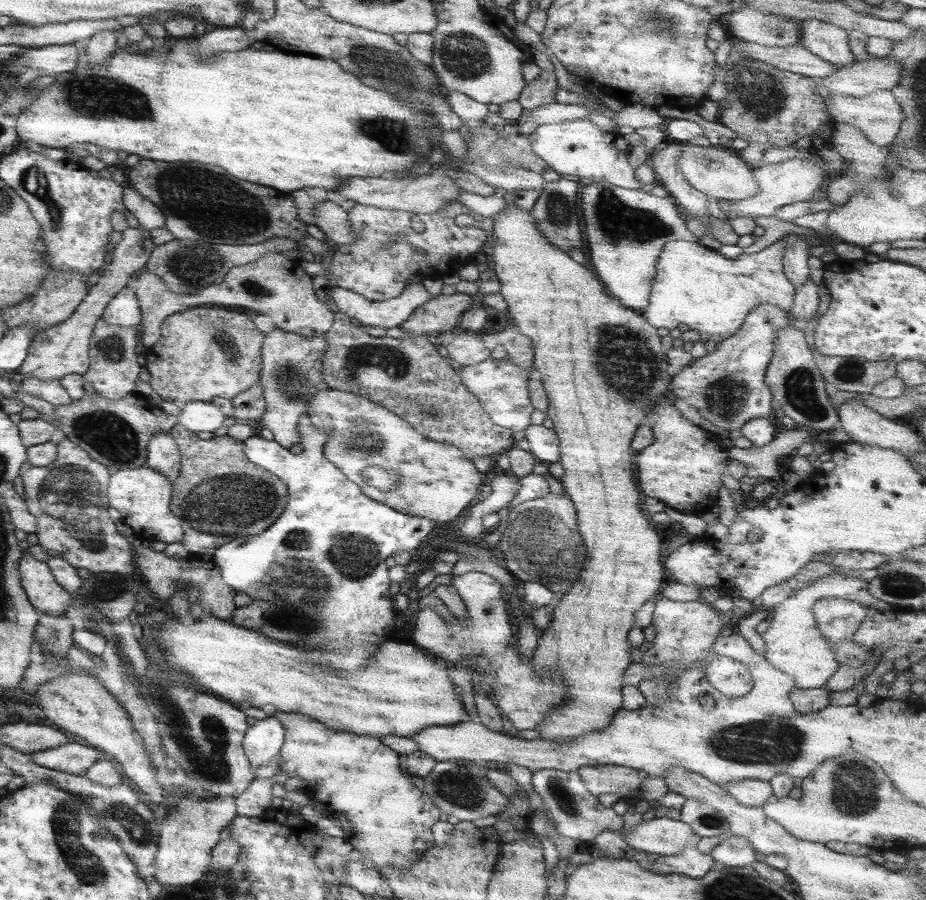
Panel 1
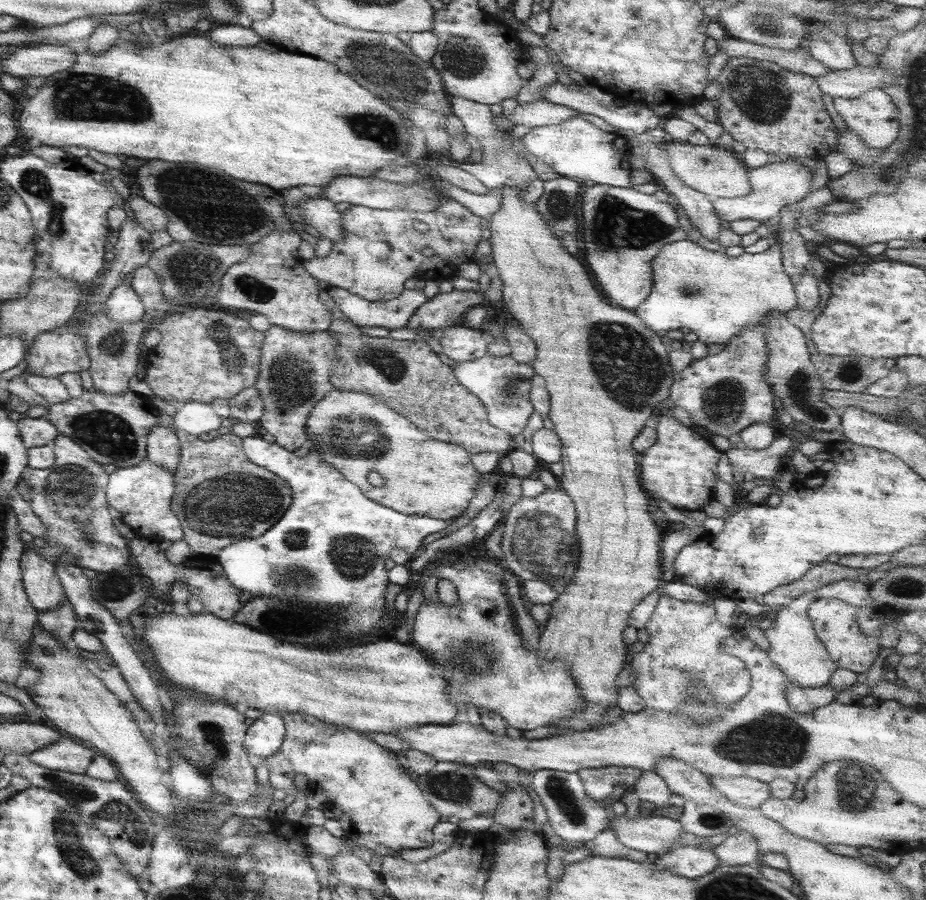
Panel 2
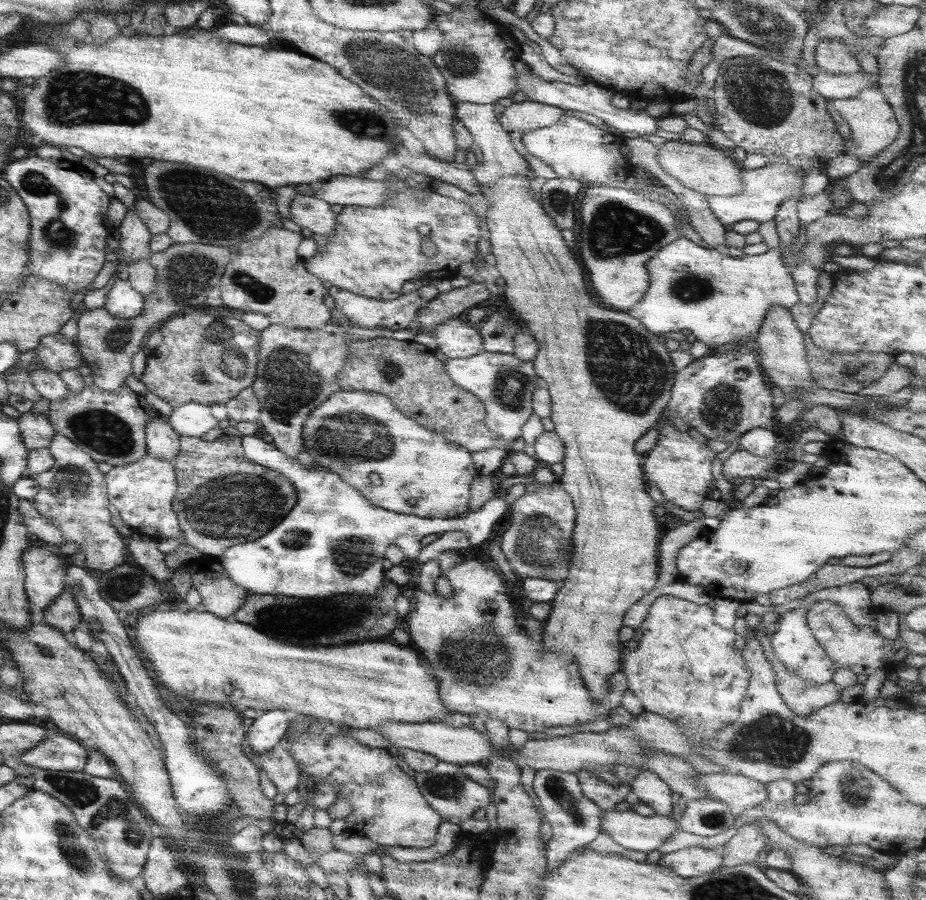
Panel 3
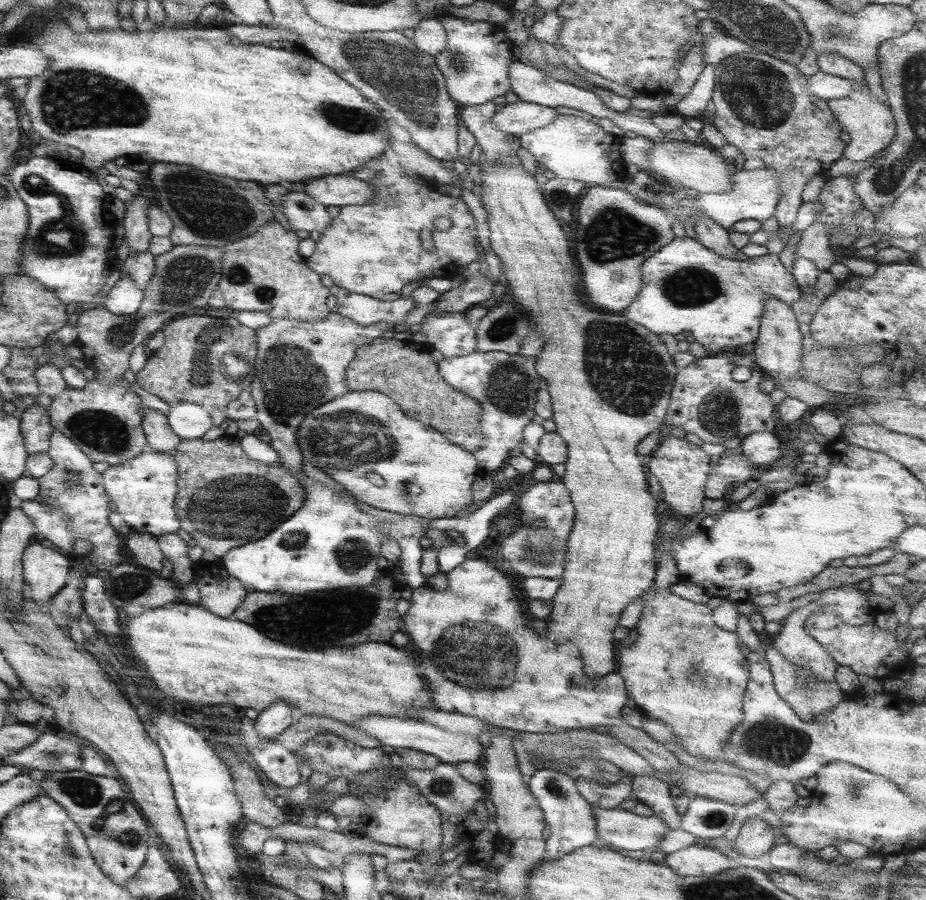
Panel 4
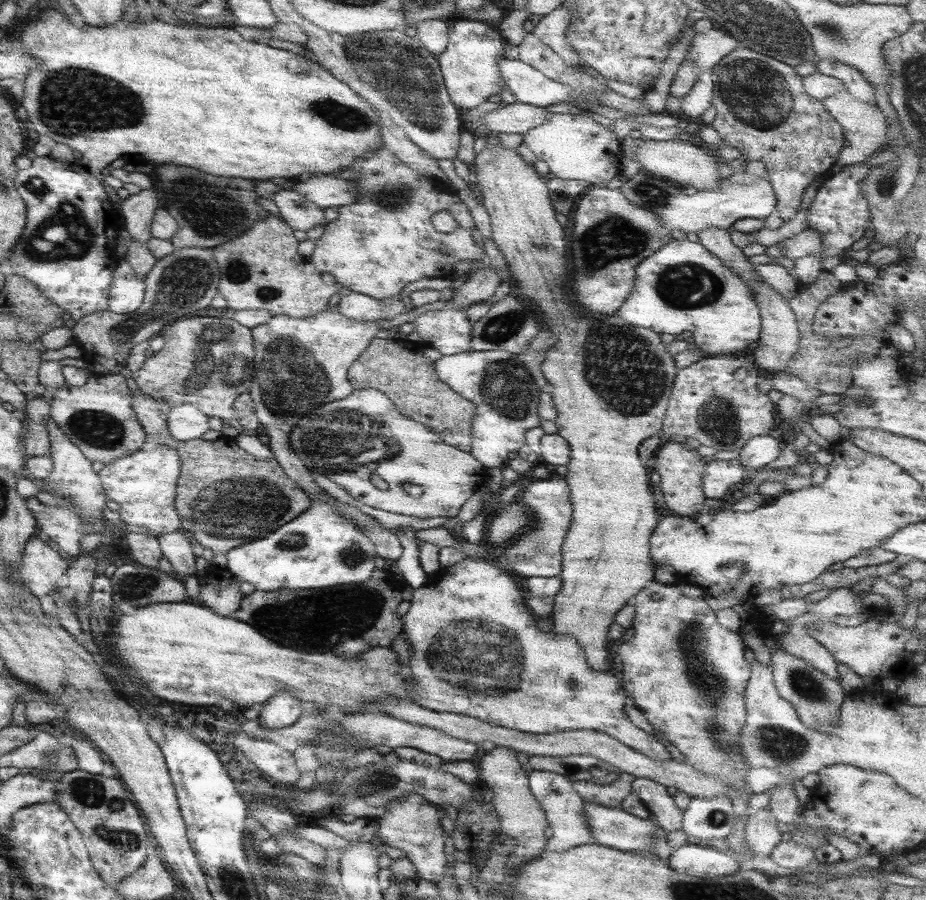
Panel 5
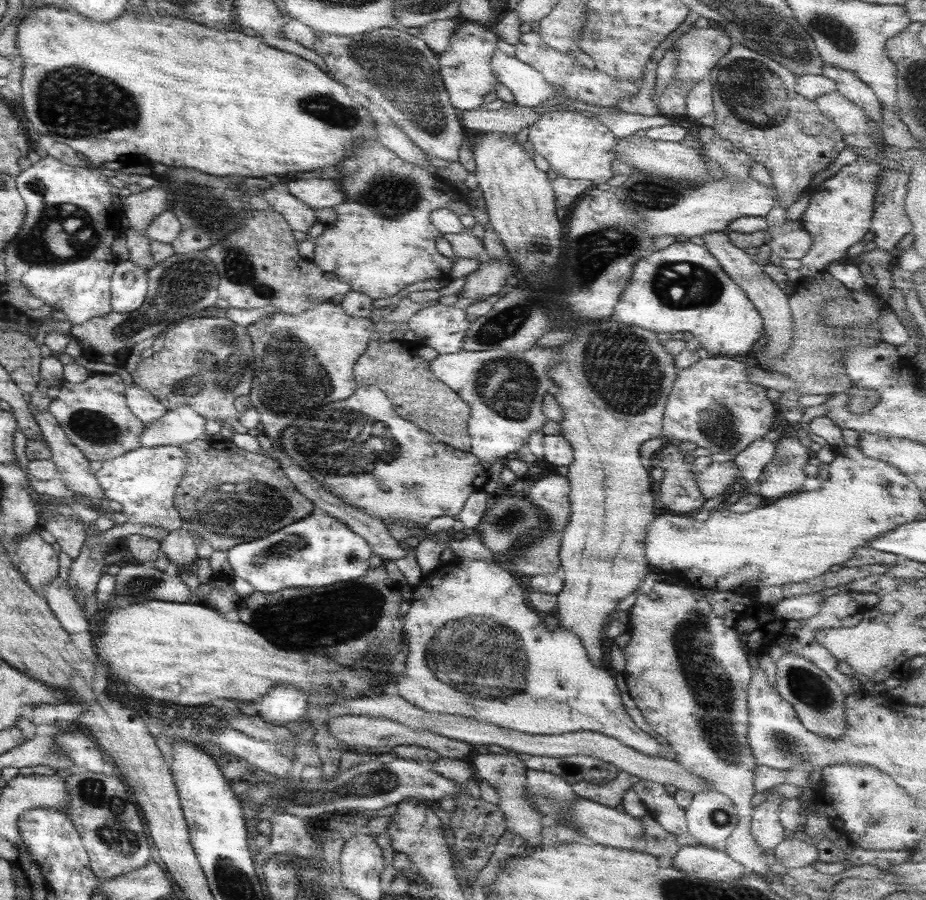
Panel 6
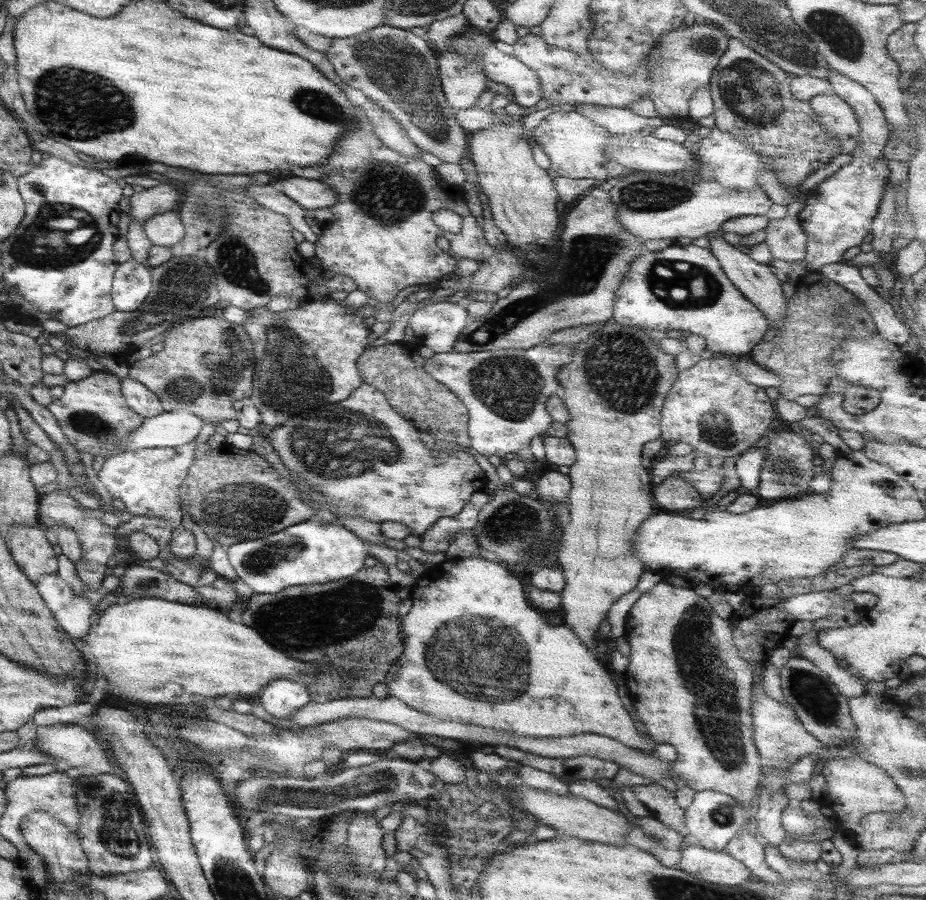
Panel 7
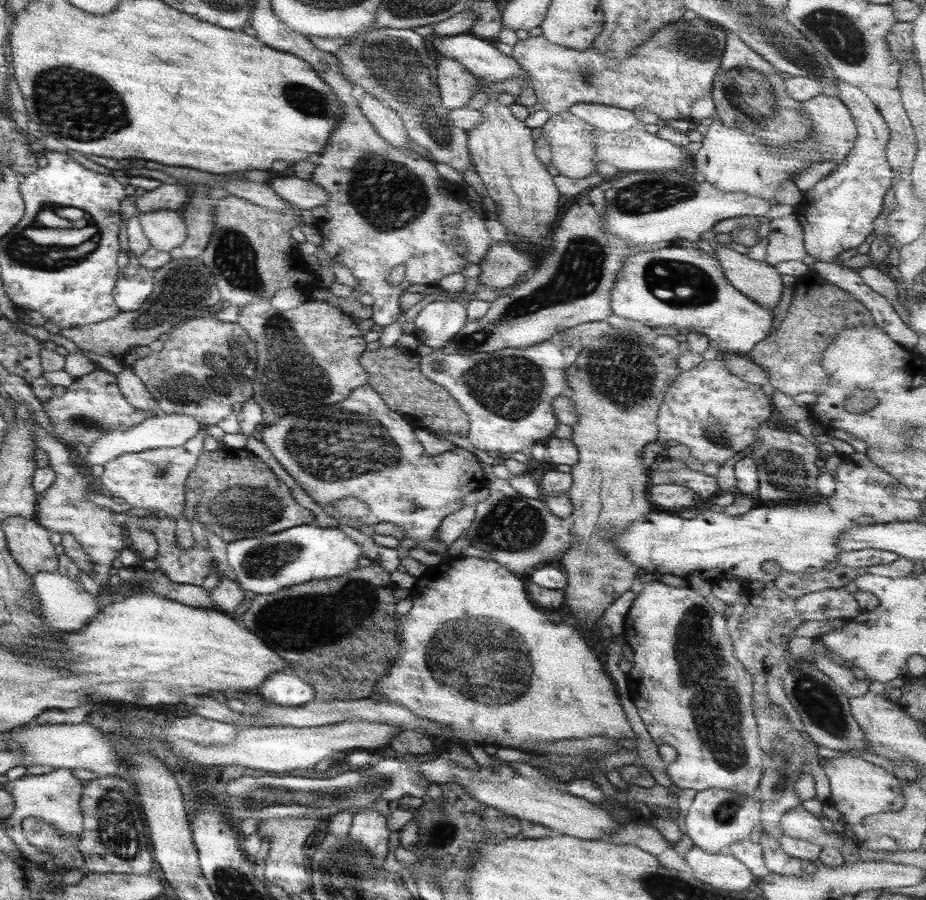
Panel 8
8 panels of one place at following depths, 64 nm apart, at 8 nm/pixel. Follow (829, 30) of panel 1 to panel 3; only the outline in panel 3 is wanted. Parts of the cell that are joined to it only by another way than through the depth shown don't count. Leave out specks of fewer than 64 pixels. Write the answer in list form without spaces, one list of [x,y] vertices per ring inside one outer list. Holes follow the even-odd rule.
[[[821,39],[816,46],[814,60],[818,68],[830,74],[851,75],[862,70],[858,60],[839,39]]]

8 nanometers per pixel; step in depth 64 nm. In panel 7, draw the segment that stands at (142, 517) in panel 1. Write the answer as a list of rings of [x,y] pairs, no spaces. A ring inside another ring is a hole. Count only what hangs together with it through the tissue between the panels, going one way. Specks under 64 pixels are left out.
[[[205,423],[200,434],[188,444],[174,448],[143,448],[123,450],[103,461],[100,472],[92,474],[94,480],[109,500],[120,500],[132,516],[155,517],[164,520],[172,529],[180,526],[183,510],[180,509],[180,486],[192,467],[195,446],[206,443],[215,433],[214,423]]]

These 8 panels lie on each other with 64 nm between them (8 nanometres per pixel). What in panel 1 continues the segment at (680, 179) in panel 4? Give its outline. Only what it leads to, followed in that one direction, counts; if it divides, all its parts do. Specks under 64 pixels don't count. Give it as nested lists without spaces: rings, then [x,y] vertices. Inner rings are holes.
[[[681,144],[681,152],[677,153],[677,165],[690,186],[713,200],[746,200],[750,196],[756,196],[759,191],[758,183],[753,175],[754,168],[721,146],[702,147]]]

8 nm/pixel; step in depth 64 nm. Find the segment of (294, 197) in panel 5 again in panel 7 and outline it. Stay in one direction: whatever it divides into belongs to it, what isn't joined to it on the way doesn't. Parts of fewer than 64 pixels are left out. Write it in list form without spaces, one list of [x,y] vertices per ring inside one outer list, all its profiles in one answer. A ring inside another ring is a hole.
[[[274,183],[260,186],[251,184],[242,193],[254,198],[261,207],[287,216],[291,227],[303,234],[305,240],[315,244],[320,233],[313,232],[316,224],[313,221],[312,213],[306,212],[306,209],[302,208],[295,200],[289,199]]]

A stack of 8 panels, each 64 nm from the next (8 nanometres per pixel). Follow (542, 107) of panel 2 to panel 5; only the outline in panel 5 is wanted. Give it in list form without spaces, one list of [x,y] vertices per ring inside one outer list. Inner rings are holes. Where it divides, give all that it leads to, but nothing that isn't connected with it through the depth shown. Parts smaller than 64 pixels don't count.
[[[515,103],[498,107],[496,111],[480,117],[480,126],[488,128],[493,134],[522,134],[544,124],[548,112],[542,107],[529,104]]]

